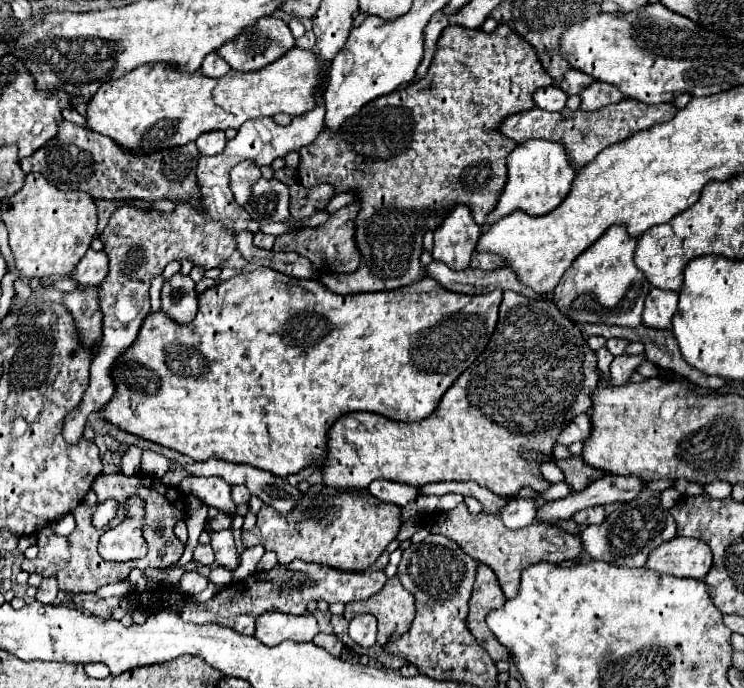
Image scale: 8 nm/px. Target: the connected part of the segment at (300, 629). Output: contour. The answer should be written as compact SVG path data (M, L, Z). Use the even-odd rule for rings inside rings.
M263 613L257 619L257 639L265 645L277 645L285 639L313 641L319 633L319 625L313 615L289 615L289 613Z

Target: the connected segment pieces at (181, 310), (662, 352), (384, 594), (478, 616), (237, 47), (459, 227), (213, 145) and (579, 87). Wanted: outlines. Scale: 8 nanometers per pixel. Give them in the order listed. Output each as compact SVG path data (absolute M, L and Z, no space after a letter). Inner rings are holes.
M181 273L173 275L173 279L167 281L161 291L161 303L165 315L181 325L187 325L195 319L199 305L197 299L199 295L195 291L195 283L191 281L191 277L185 277Z
M583 325L581 331L585 335L603 335L605 339L625 337L629 341L641 341L645 345L645 357L661 369L673 369L675 373L701 387L717 389L725 385L725 379L697 373L697 369L685 365L681 351L677 349L677 341L673 341L673 333L669 329L651 329L645 325L639 325L637 329L621 329L613 325Z
M391 577L391 579L389 579L389 585L385 585L385 589L381 589L379 593L375 593L369 601L351 603L351 605L345 607L345 613L343 613L343 615L333 615L333 617L331 617L331 627L333 627L335 635L345 643L345 647L357 651L359 655L367 653L373 661L377 661L377 663L383 665L385 669L401 669L407 661L405 661L405 659L399 659L399 657L387 655L387 653L385 653L385 643L389 641L391 635L401 635L401 633L405 633L405 631L409 629L409 625L411 625L413 619L415 619L415 597L401 585L399 577ZM359 613L371 613L371 615L377 617L378 621L377 643L375 643L371 649L365 649L365 651L363 651L363 647L357 647L357 643L347 635L347 625L349 625L349 621L351 621L355 615L359 615Z
M479 565L477 567L477 579L475 579L475 587L473 587L473 595L469 601L469 617L467 617L467 625L469 631L473 633L473 637L485 647L485 651L491 655L493 661L505 661L509 657L509 651L505 645L501 645L495 635L489 631L485 619L491 611L499 609L505 605L503 601L503 591L499 587L497 575L493 573L491 567L487 565Z
M263 17L261 21L257 21L257 25L253 25L253 29L249 29L249 33L241 33L241 37L227 41L221 49L217 49L217 53L221 53L221 57L225 57L225 61L229 61L231 69L257 71L257 69L277 61L293 47L295 47L295 37L291 35L287 23L279 17Z
M461 203L435 229L433 257L451 269L465 269L469 267L471 253L475 251L479 235L481 227L473 221L471 209Z
M211 131L211 133L203 133L201 137L197 137L195 143L201 155L217 155L223 151L227 139L223 131Z
M569 69L569 73L565 73L565 79L561 83L561 89L565 89L565 93L569 95L575 95L575 93L581 93L585 87L589 87L595 79L581 73L579 69Z

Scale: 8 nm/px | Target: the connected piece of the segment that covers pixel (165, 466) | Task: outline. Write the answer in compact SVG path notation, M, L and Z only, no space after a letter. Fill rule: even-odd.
M145 449L143 457L141 457L141 471L149 473L153 477L161 477L169 471L169 459L165 459L163 455Z

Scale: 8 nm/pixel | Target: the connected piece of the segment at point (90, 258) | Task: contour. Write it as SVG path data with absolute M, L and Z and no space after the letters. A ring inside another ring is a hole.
M89 249L89 253L85 253L85 257L71 271L71 279L77 283L77 289L99 287L107 275L107 261L109 259L103 251Z

